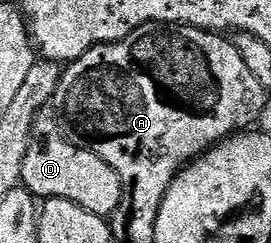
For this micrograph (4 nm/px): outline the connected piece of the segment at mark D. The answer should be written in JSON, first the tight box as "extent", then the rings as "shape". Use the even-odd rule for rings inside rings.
{"extent":[20,119,121,219],"shape":[[[44,119],[36,122],[29,150],[22,161],[20,184],[37,199],[62,197],[106,219],[116,214],[121,202],[121,176],[88,149],[76,149],[61,141],[60,131]]]}

